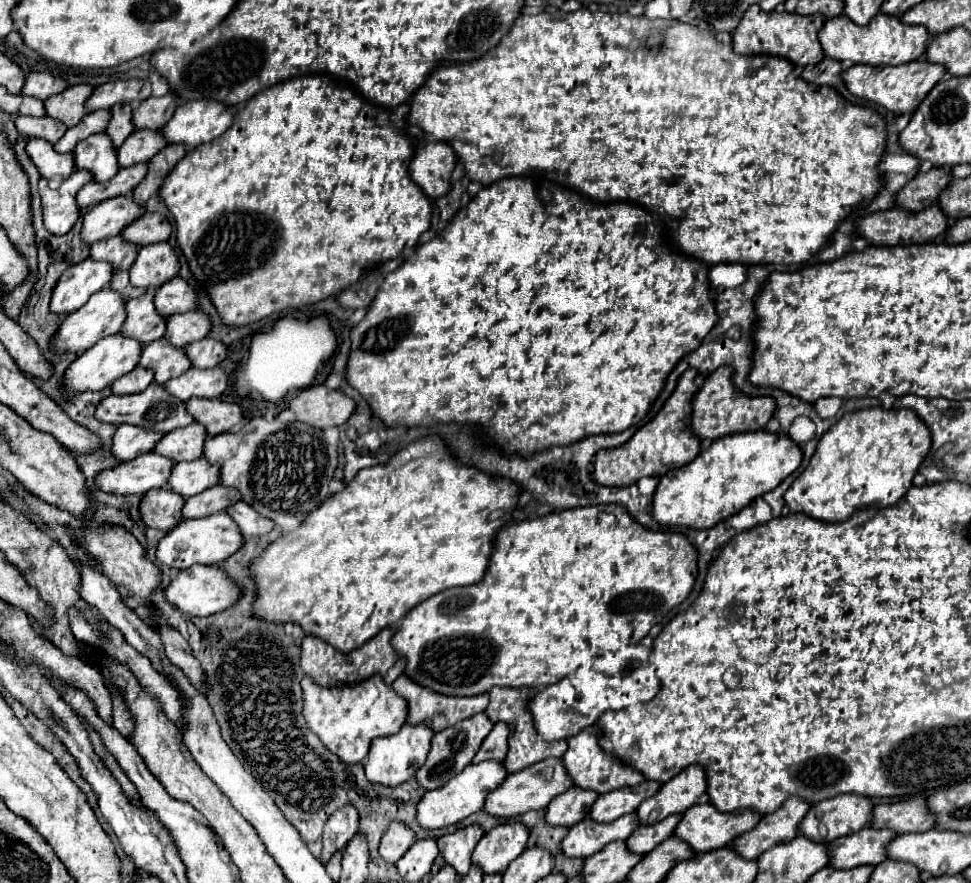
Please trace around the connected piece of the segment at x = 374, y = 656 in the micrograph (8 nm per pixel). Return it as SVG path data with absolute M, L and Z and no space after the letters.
M383 630L381 634L377 634L375 638L371 638L369 642L365 642L361 648L355 648L349 654L341 654L337 652L333 646L313 638L313 636L305 636L303 644L301 644L301 670L305 676L309 676L313 682L317 682L319 686L345 686L345 684L357 684L361 680L367 680L371 676L381 676L387 684L391 684L401 670L405 668L405 662L399 660L399 656L393 652L389 640L391 640L393 632L391 630Z

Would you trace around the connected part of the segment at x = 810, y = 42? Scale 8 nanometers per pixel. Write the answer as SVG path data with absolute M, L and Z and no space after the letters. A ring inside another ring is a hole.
M759 6L749 8L745 12L741 24L733 32L733 50L741 56L765 54L765 56L781 56L789 60L793 66L817 66L825 56L821 44L817 40L819 28L825 24L825 16L799 16L787 12L763 12Z

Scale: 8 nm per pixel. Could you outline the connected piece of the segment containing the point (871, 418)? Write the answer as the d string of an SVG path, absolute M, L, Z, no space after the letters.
M881 406L857 410L845 414L837 424L833 424L825 436L821 436L815 454L811 456L803 474L791 484L785 492L785 504L791 512L799 512L811 516L815 520L825 522L843 522L847 520L857 508L875 506L875 508L889 508L897 504L897 500L911 488L911 480L927 456L931 448L931 432L923 420L915 416L911 410L885 410Z

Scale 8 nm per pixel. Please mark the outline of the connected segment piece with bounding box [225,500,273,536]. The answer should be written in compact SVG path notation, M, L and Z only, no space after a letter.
M239 500L233 506L229 506L225 512L233 518L233 522L237 522L239 532L243 536L267 534L273 528L273 522L269 518L265 518L259 512L255 512L253 508L249 508L249 504L245 504L243 500Z

